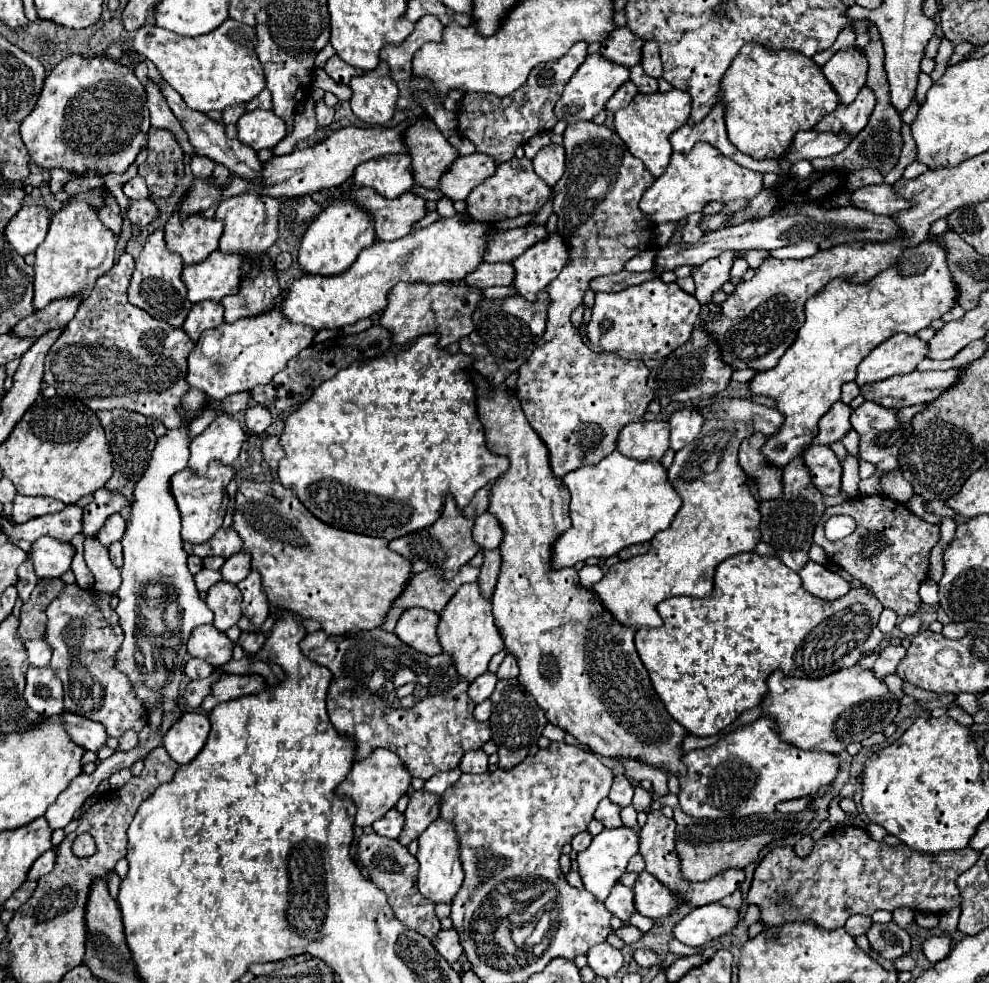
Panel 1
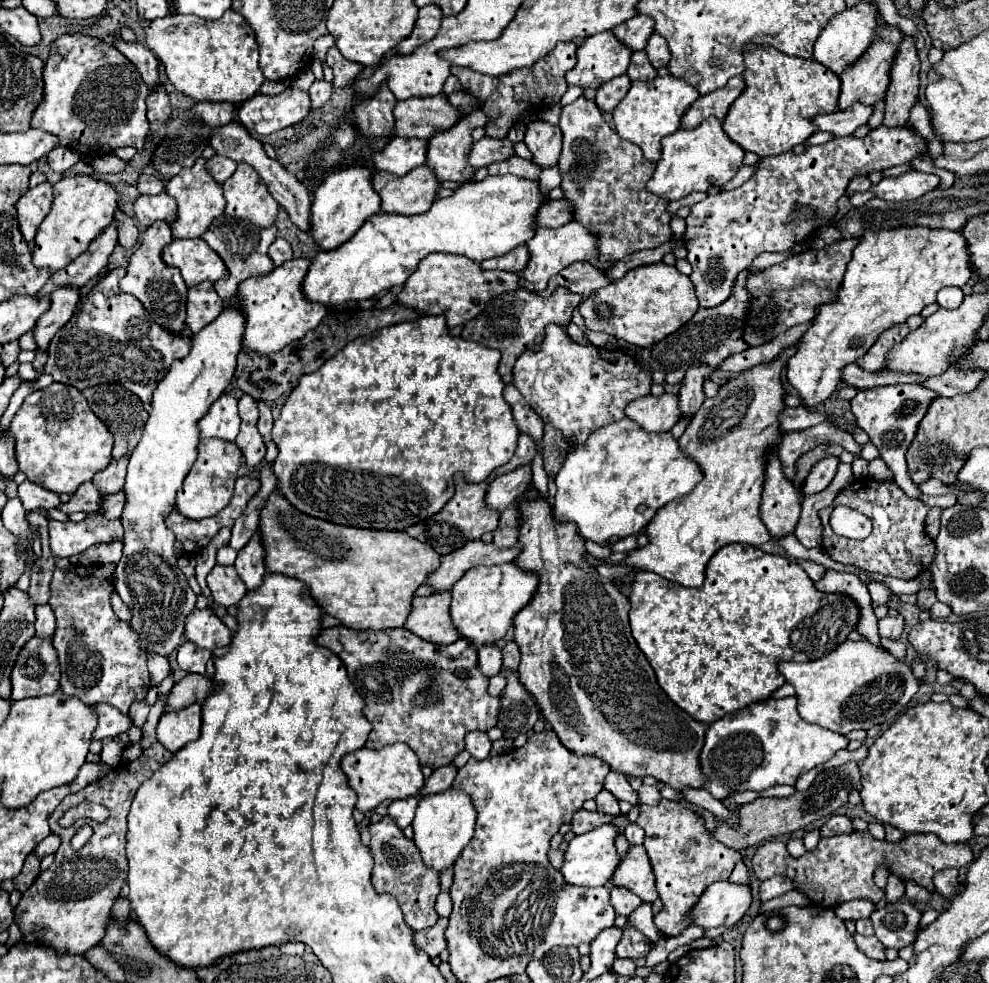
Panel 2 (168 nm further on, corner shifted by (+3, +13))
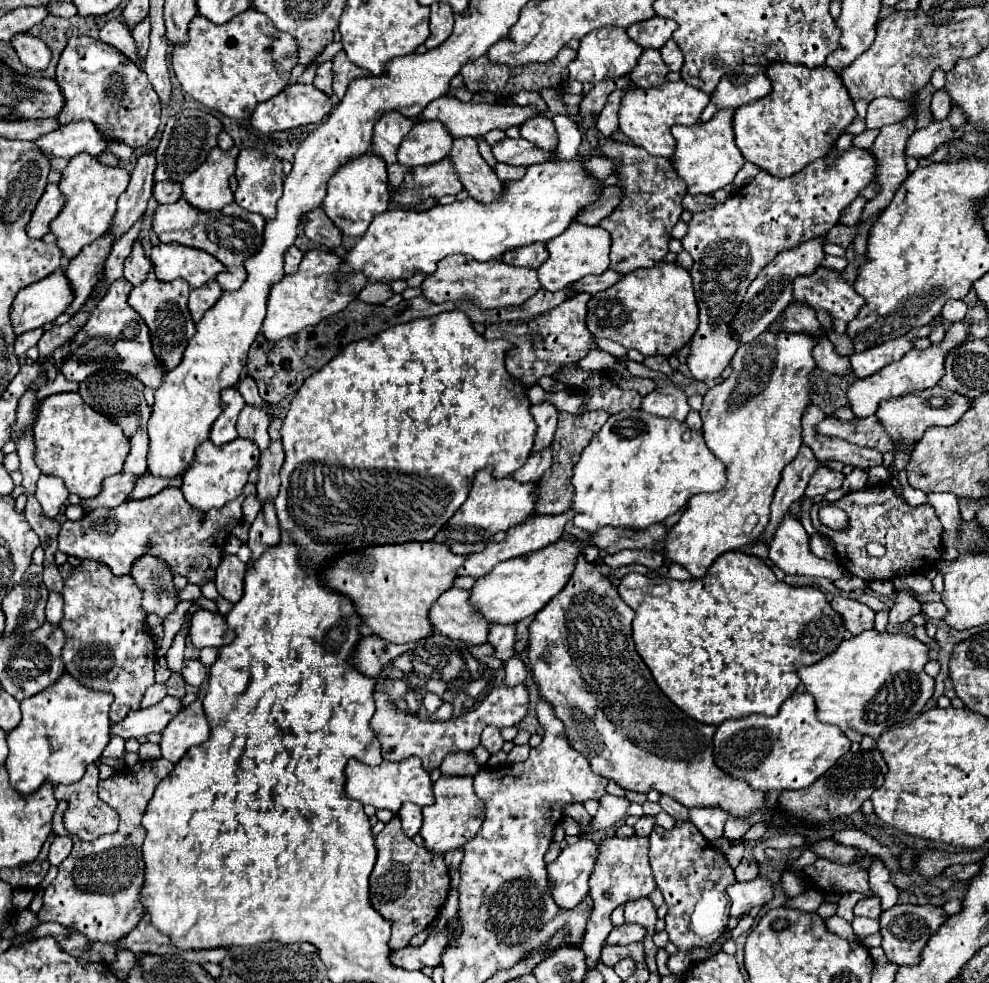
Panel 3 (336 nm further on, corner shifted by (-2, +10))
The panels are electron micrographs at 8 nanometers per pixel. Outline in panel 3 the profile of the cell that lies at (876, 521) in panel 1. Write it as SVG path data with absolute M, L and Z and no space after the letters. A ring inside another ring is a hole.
M889 483L865 487L859 491L849 491L839 501L833 501L833 503L819 501L811 509L811 521L815 531L827 535L835 543L837 561L851 575L857 575L865 581L877 581L877 579L891 581L895 577L905 577L905 575L923 575L943 555L943 545L941 545L943 531L933 507L931 505L911 507L893 491ZM827 505L835 505L847 513L849 517L847 529L841 529L841 531L829 529L819 521L817 511ZM871 541L885 545L887 553L883 557L871 557L865 549L865 545Z

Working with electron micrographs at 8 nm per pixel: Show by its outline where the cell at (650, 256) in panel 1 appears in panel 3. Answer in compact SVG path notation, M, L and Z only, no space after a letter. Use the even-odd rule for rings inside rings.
M571 223L561 235L547 243L549 259L537 269L539 283L547 291L559 291L565 285L579 281L585 275L601 275L609 267L609 233L601 227L589 227L583 223Z

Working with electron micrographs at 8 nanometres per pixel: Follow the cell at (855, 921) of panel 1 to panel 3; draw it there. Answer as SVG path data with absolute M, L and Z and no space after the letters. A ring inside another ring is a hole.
M867 897L857 901L857 905L853 907L857 917L871 917L877 919L881 915L881 899L879 897Z

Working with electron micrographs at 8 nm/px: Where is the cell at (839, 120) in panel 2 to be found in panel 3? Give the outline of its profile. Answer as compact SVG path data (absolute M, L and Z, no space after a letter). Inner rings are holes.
M877 97L869 103L865 127L867 129L881 129L883 125L897 123L909 115L911 105L907 101L897 101L889 97Z

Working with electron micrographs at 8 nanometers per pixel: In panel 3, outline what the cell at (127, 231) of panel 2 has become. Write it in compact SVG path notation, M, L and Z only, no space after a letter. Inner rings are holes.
M135 239L131 255L125 261L125 279L129 279L133 285L137 285L137 283L141 283L145 279L149 269L151 269L151 261L143 251L141 239Z

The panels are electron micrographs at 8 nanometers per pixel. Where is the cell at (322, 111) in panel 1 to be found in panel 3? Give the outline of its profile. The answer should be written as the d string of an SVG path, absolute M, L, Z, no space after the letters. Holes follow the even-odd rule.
M323 63L323 65L319 65L317 67L317 77L315 77L315 81L313 81L313 85L319 89L319 91L323 91L325 95L333 95L333 87L331 87L331 83L333 83L333 71L331 71L331 63Z

